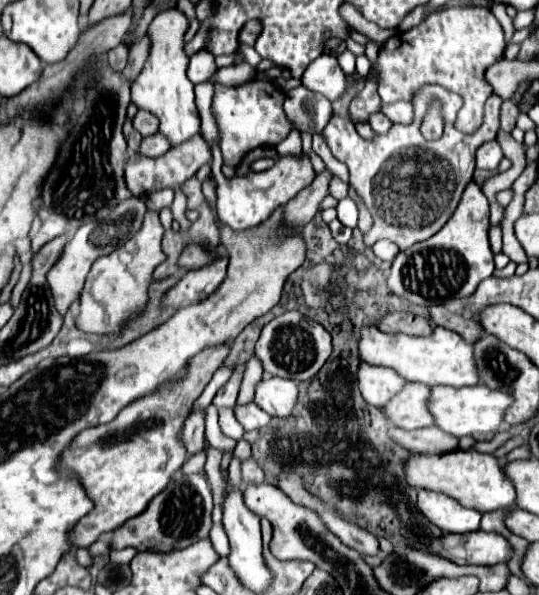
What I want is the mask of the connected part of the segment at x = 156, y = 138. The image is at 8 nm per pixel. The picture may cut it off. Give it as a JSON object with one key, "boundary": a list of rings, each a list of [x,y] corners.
{"boundary":[[[152,134],[140,142],[138,154],[156,158],[156,156],[162,156],[166,150],[168,150],[168,140],[164,140],[164,136],[160,136],[160,134]]]}

